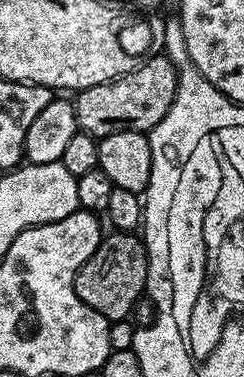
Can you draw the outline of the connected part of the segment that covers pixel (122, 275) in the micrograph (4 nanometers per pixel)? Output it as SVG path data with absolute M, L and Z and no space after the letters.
M108 232L101 237L98 248L90 260L82 264L82 268L76 273L74 288L76 295L94 312L101 314L103 318L108 319L109 323L116 324L120 322L136 306L136 301L146 294L148 285L148 249L144 247L143 237L136 232Z

